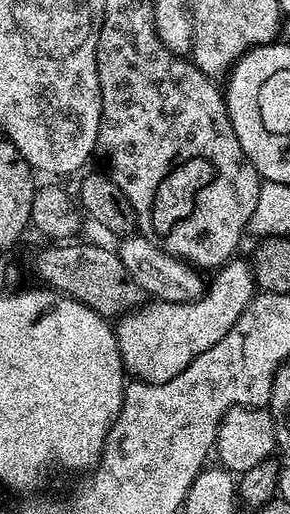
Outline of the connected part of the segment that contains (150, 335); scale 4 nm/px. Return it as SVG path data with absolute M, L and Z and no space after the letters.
M231 259L209 278L204 292L197 301L151 300L145 307L123 313L114 325L118 340L122 368L131 378L145 381L148 385L164 383L184 367L188 367L208 347L216 347L228 331L244 315L248 303L256 295L254 274L249 260Z

